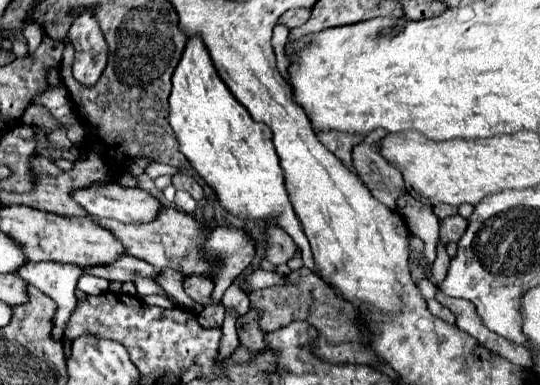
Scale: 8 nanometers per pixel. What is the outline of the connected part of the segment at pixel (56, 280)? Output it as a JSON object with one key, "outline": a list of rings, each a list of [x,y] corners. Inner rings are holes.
{"outline":[[[28,262],[16,274],[48,294],[58,304],[58,310],[54,314],[54,326],[66,328],[66,322],[76,308],[75,292],[78,278],[84,276],[84,270],[80,266],[60,262]]]}

